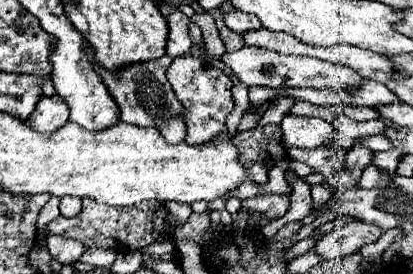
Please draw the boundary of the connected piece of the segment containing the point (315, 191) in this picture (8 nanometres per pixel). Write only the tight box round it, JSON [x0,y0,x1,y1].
[311,183,331,211]

